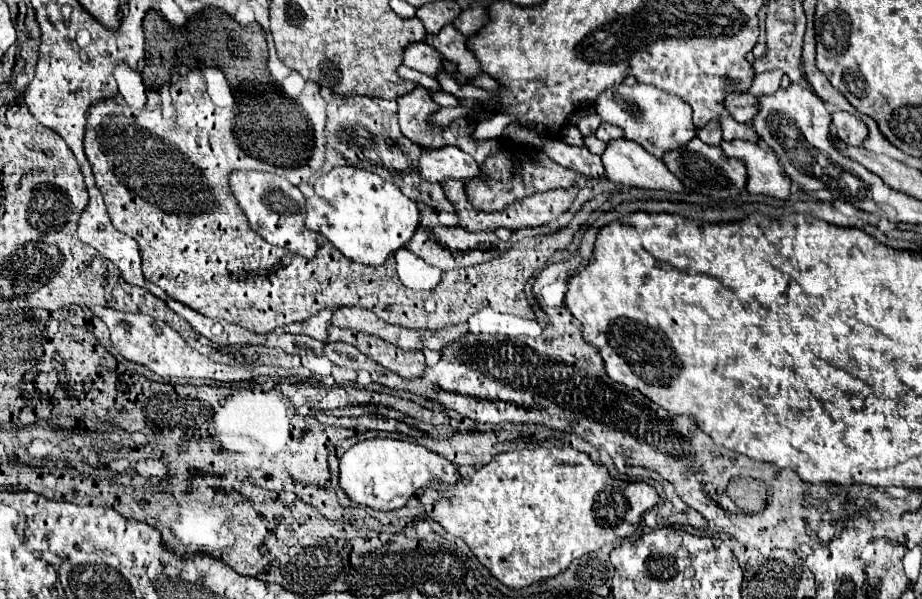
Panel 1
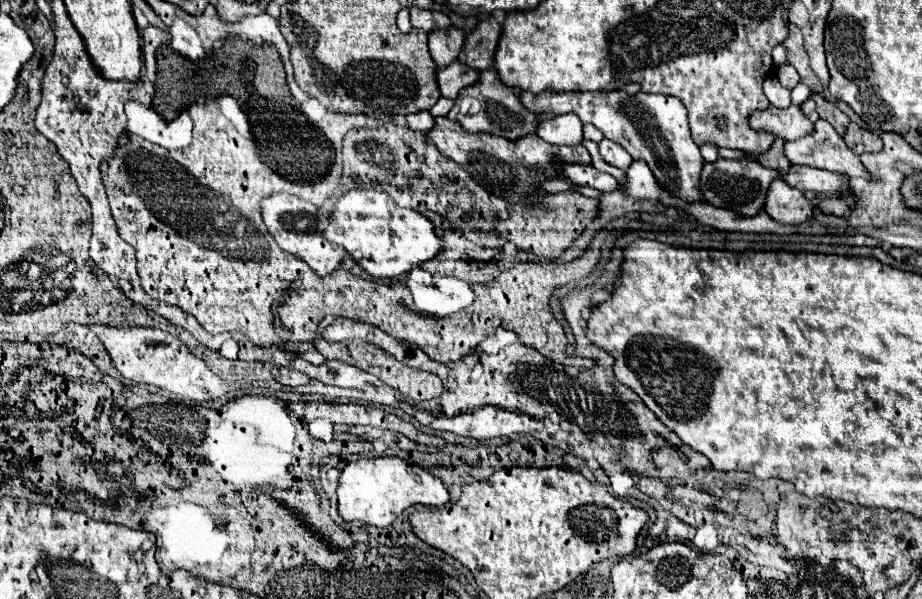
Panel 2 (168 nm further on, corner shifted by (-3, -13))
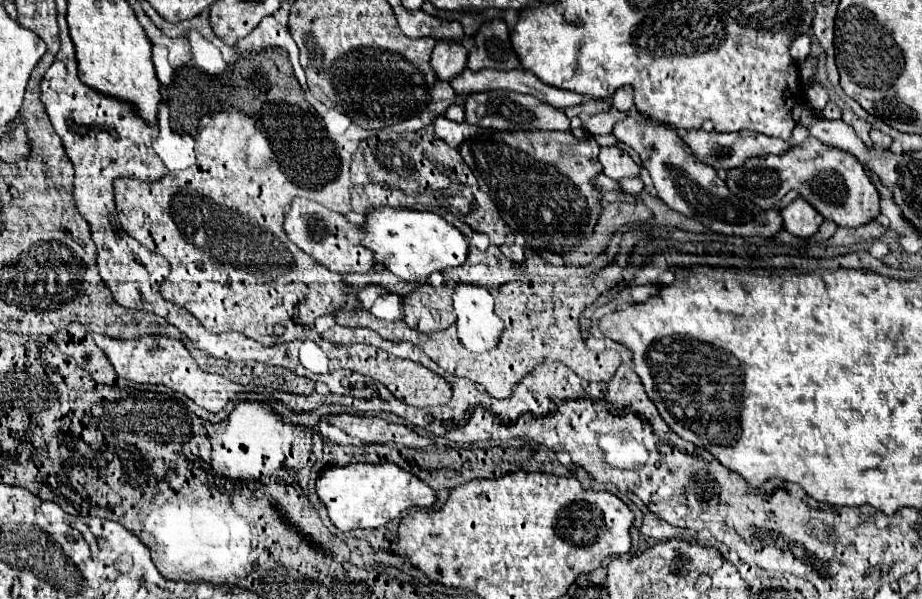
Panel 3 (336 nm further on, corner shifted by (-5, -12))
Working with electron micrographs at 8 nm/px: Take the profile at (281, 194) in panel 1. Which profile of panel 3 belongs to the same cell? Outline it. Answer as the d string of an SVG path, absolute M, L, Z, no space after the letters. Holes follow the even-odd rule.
M294 198L290 202L290 210L284 216L284 232L300 250L310 254L316 262L320 262L330 272L366 274L374 266L372 252L362 246L364 232L356 224L348 222L342 214L328 210L318 202L306 198Z

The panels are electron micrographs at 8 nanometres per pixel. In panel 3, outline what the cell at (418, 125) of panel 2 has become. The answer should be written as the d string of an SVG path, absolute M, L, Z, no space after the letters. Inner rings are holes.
M436 116L432 128L434 128L434 134L438 138L442 138L444 142L448 142L452 148L458 148L466 138L480 134L480 128L468 126L464 122L458 124L458 122L452 122L452 120L444 118L444 116Z

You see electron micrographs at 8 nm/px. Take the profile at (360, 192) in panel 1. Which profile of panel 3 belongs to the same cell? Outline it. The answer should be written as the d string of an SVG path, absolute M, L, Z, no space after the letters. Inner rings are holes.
M374 206L366 210L366 218L360 228L364 230L366 248L374 252L374 260L406 282L420 282L434 270L442 272L448 266L460 266L468 254L464 236L434 212Z

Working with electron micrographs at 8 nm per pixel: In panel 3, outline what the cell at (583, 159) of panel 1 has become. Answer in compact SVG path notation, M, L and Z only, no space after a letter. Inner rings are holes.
M626 178L626 180L618 180L618 184L620 184L622 192L626 192L626 194L638 194L638 192L642 192L642 188L644 188L644 184L642 184L642 180L640 180L640 178Z

